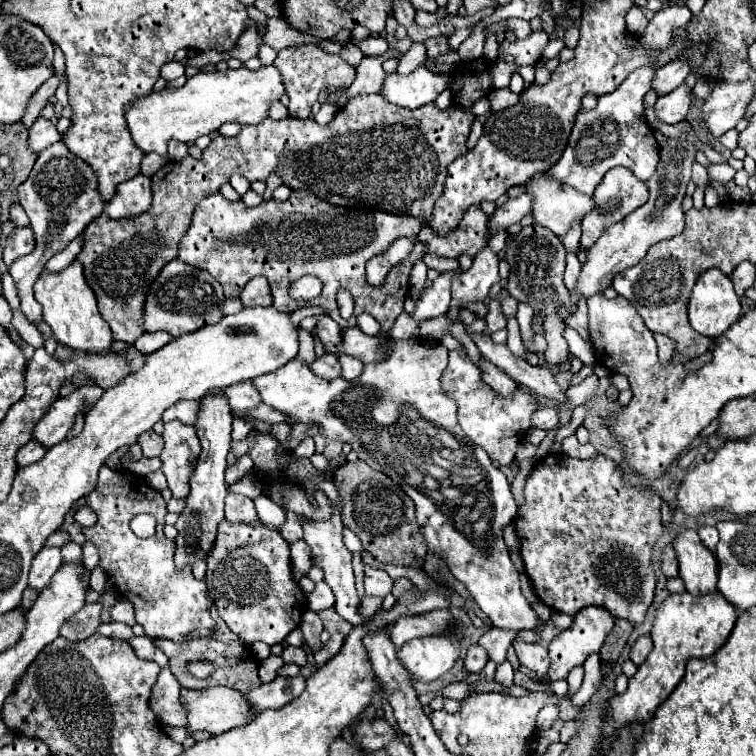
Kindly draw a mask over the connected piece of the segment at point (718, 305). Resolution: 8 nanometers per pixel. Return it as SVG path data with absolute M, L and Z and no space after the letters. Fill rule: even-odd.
M718 269L704 271L692 289L692 297L688 301L688 317L692 329L704 337L716 339L724 331L728 331L728 327L740 319L740 297L736 295L730 277L726 277Z

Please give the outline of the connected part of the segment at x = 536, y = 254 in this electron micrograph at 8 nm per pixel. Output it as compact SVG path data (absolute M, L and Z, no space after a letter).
M532 223L524 227L518 235L514 235L504 247L504 259L510 263L510 275L506 289L520 303L528 303L534 311L542 315L550 315L558 311L560 305L570 305L570 291L562 281L562 273L566 267L566 249L560 239L546 227Z

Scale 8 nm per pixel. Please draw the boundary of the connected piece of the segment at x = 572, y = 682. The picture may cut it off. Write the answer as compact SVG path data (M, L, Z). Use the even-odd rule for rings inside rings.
M574 667L574 669L570 671L570 675L568 675L568 685L570 685L568 693L570 693L570 695L574 695L574 693L580 689L580 685L582 685L582 677L584 677L582 667Z

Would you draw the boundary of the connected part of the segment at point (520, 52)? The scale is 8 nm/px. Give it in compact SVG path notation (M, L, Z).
M534 31L526 39L516 39L516 41L502 41L498 47L498 57L512 53L516 57L518 65L536 65L542 57L542 49L548 43L548 35L544 31Z

